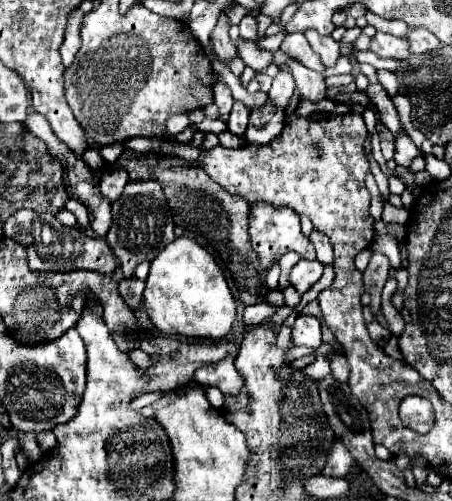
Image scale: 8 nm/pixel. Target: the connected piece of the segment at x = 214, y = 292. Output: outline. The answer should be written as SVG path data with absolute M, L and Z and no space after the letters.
M177 237L151 263L143 293L145 311L163 335L221 339L235 321L235 301L213 255L189 237Z

